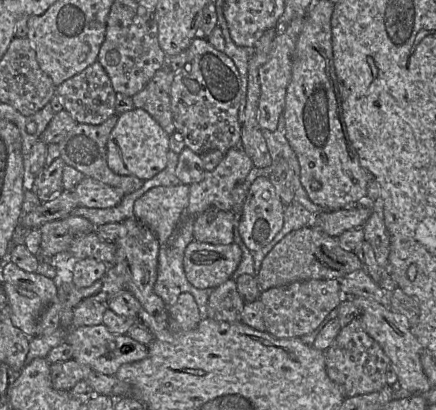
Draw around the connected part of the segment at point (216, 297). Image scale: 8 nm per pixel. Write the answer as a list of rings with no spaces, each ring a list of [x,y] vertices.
[[[230,278],[212,290],[207,303],[207,317],[217,321],[239,322],[244,305],[236,280]]]

